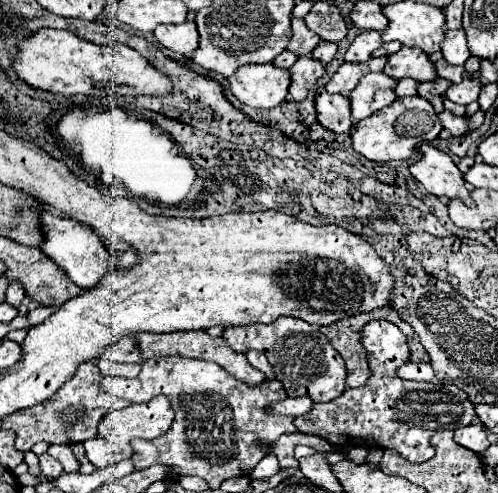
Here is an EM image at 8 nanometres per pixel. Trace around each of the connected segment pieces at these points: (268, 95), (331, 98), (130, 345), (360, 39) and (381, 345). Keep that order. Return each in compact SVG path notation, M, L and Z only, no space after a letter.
M244 65L238 73L228 77L230 91L242 103L256 109L272 109L286 101L290 71L268 65Z
M318 87L316 91L316 111L318 121L334 131L334 133L350 133L352 129L352 109L348 105L348 97L330 95L326 87Z
M120 337L120 341L116 341L114 345L110 345L106 349L106 353L102 355L102 359L112 359L112 361L122 361L122 363L140 363L140 349L136 345L134 339L128 337Z
M362 31L352 45L348 47L344 59L346 61L370 61L372 59L372 51L376 51L382 45L382 35L378 31Z
M370 321L360 329L360 341L366 349L372 369L366 385L346 389L340 397L316 403L310 413L296 417L296 427L302 433L324 437L334 447L380 447L396 449L412 463L424 463L432 457L430 437L440 429L466 427L476 417L474 403L456 385L434 385L404 381L398 377L398 367L410 361L410 349L404 333L390 321Z

